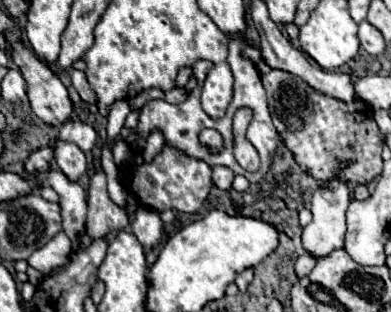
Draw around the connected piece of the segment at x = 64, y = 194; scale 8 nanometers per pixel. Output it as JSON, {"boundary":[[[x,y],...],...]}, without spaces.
{"boundary":[[[48,170],[46,182],[58,192],[64,232],[70,236],[72,242],[76,242],[78,232],[82,232],[82,220],[86,218],[86,208],[88,208],[86,190],[78,182],[68,180],[68,176],[60,170]]]}

